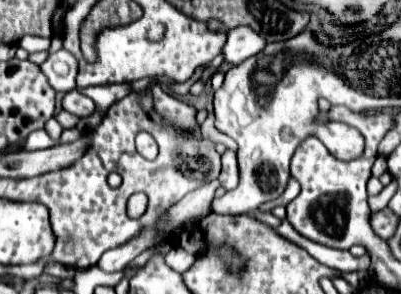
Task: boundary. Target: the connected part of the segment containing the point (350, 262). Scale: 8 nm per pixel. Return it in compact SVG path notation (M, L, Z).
M287 221L281 223L279 227L279 233L293 241L295 245L303 247L305 251L309 251L317 261L321 261L323 265L329 265L329 267L335 267L335 269L341 269L341 271L359 271L359 269L367 269L369 267L369 257L363 255L363 257L353 257L349 251L341 251L341 249L329 249L329 247L323 247L320 243L313 243L305 237L301 237Z

